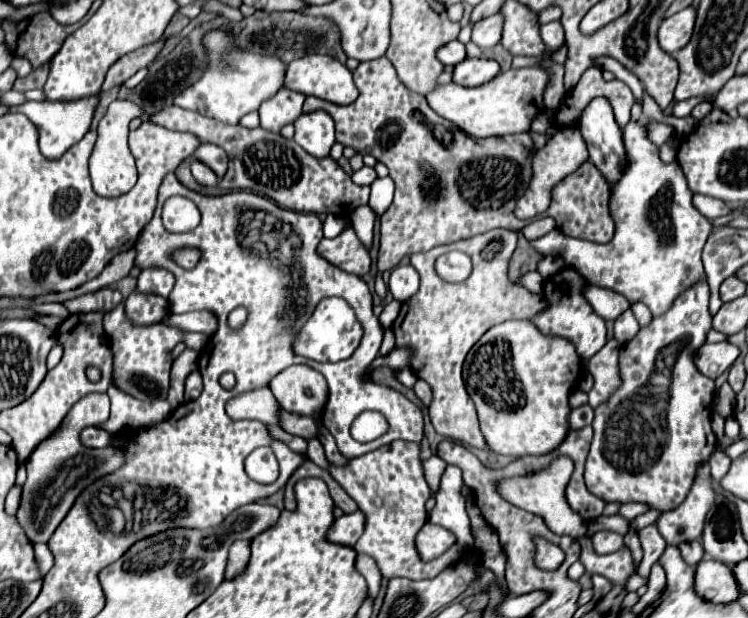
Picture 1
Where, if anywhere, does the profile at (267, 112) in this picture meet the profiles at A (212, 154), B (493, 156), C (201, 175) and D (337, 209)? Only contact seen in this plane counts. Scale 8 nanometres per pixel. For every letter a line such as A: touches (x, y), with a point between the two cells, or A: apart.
A: apart
B: touches (303, 104)
C: apart
D: touches (268, 130)

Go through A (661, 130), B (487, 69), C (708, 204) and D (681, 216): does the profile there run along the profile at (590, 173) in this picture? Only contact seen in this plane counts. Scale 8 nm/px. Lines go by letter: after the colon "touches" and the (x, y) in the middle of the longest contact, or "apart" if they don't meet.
A: apart
B: apart
C: apart
D: touches (591, 240)

